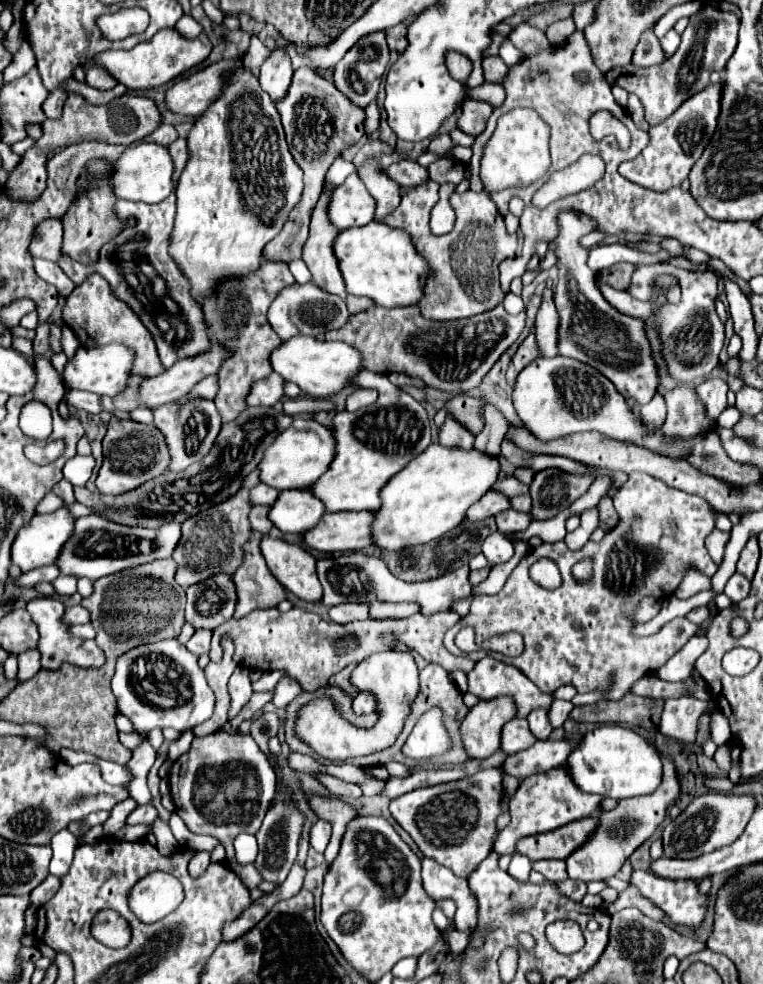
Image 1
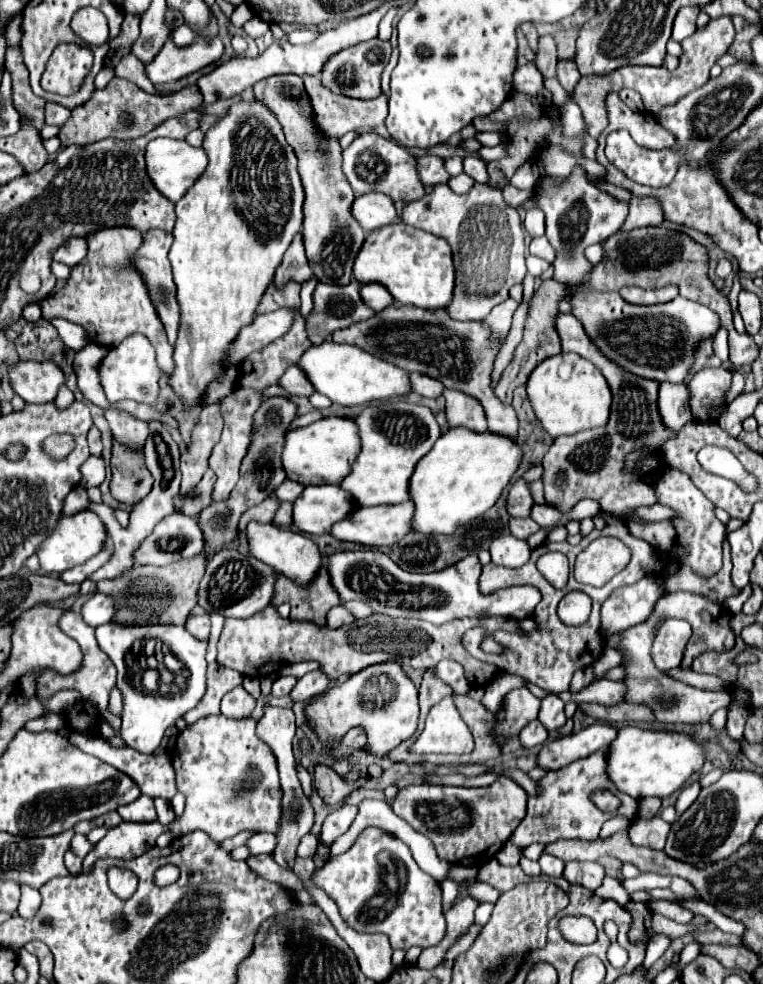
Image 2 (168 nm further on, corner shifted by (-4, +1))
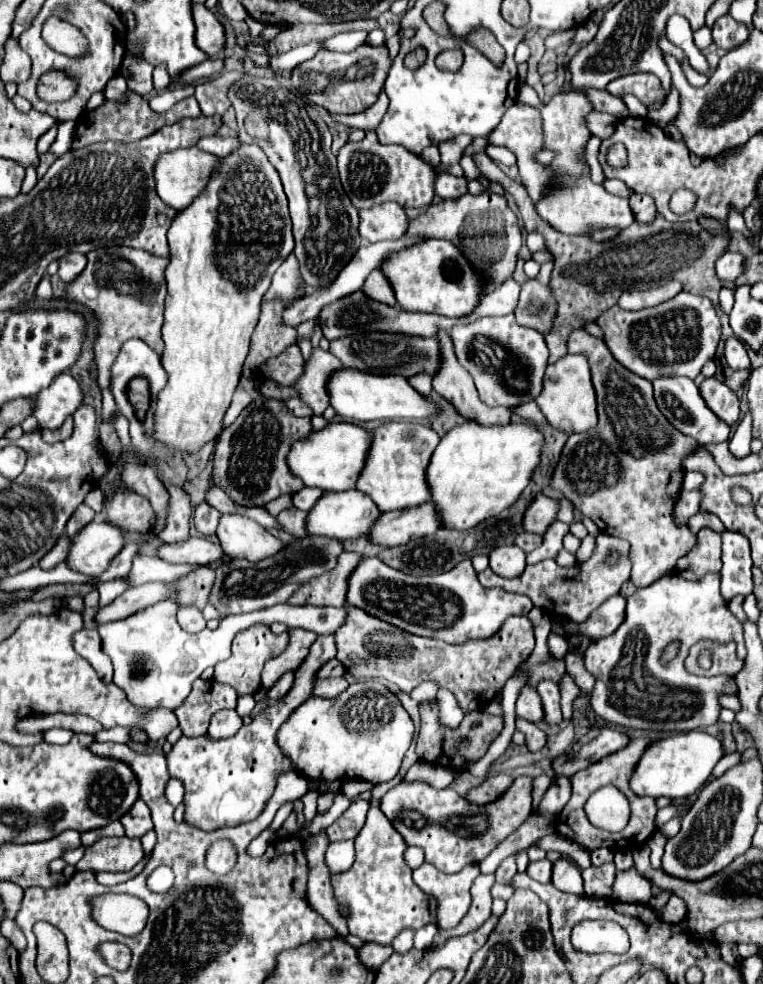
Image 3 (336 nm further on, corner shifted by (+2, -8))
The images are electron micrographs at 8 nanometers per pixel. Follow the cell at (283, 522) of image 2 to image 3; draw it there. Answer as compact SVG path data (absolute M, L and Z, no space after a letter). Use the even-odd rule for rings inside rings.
M293 506L293 508L283 510L277 518L279 518L283 530L289 532L291 536L295 536L295 538L307 536L307 532L305 532L305 518L307 518L307 512L301 512L301 510L297 510L297 508Z

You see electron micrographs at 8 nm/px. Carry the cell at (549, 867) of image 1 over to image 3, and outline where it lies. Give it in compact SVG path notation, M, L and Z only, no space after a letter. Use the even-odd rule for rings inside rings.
M543 858L543 860L539 860L539 862L529 862L527 874L529 874L533 880L541 882L541 884L549 884L549 882L551 882L551 866L553 866L553 864L551 864L547 858Z

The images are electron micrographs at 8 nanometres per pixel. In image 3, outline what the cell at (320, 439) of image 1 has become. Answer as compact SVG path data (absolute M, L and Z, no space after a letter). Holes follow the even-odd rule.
M331 422L321 432L313 432L307 440L297 440L289 452L289 468L305 486L317 486L325 492L341 492L355 488L355 482L365 466L371 432L351 422Z

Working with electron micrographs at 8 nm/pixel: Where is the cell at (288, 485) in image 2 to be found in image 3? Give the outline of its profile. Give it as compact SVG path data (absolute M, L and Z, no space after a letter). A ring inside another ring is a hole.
M303 488L299 492L293 494L293 504L299 508L299 510L311 510L311 506L315 506L317 498L321 498L321 490L313 490L313 488Z

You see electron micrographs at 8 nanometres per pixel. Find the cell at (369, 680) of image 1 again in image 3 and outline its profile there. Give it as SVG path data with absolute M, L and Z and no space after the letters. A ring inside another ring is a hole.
M377 680L353 682L345 692L337 698L309 698L305 700L291 716L285 720L285 726L277 732L277 744L285 750L285 756L291 758L297 774L315 782L333 782L333 780L369 780L369 782L387 782L391 780L399 768L401 760L413 740L413 720L397 700L393 692L389 692ZM367 706L373 706L373 712L363 712ZM311 736L311 738L303 738ZM367 742L375 742L375 746L367 746Z

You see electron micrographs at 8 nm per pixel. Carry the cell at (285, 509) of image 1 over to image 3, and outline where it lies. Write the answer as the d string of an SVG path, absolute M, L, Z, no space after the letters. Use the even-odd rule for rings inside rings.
M345 490L345 492L333 492L333 494L325 494L309 512L309 520L307 520L307 530L309 534L325 534L331 538L339 538L339 540L347 540L347 538L357 538L363 534L369 534L369 526L373 526L373 522L377 522L377 514L381 514L377 510L377 506L373 504L373 500L367 494L361 494L359 490Z

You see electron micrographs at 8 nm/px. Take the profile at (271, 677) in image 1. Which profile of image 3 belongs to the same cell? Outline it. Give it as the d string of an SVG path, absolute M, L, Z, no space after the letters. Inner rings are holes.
M337 658L329 660L317 672L317 678L328 678L343 676L345 674L345 666L341 666L341 662L337 662Z

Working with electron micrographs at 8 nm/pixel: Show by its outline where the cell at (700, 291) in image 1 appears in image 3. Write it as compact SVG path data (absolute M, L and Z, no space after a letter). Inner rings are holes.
M725 252L719 258L719 278L725 282L735 282L745 272L745 256L739 252Z

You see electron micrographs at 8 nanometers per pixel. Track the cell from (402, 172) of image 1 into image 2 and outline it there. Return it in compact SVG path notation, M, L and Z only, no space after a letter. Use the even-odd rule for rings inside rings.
M419 155L417 157L417 173L425 187L433 187L437 183L447 183L449 173L443 167L443 159L435 155Z

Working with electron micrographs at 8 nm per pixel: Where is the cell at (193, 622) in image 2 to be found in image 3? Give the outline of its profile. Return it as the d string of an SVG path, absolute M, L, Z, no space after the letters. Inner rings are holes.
M179 606L177 622L185 632L201 632L205 628L203 612L195 606Z

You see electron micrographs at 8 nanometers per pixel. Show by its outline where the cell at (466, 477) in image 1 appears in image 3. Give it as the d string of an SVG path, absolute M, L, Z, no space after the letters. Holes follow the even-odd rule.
M465 420L451 428L441 438L427 468L431 502L435 504L443 526L469 530L485 518L513 506L541 464L543 444L541 430L531 422L483 426Z

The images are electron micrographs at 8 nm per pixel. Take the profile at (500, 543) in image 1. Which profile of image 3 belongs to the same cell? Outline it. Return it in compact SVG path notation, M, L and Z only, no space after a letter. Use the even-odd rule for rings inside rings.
M497 546L489 554L489 566L503 578L515 578L525 570L525 554L517 546Z

